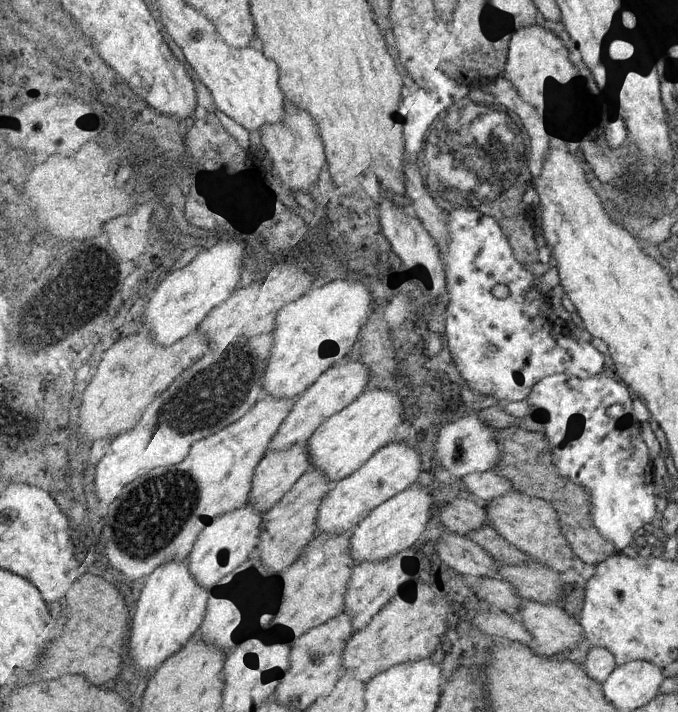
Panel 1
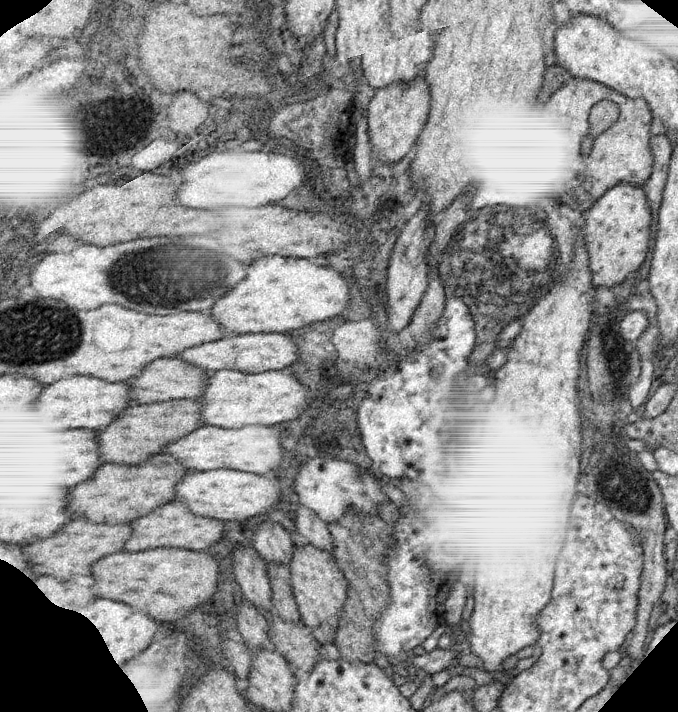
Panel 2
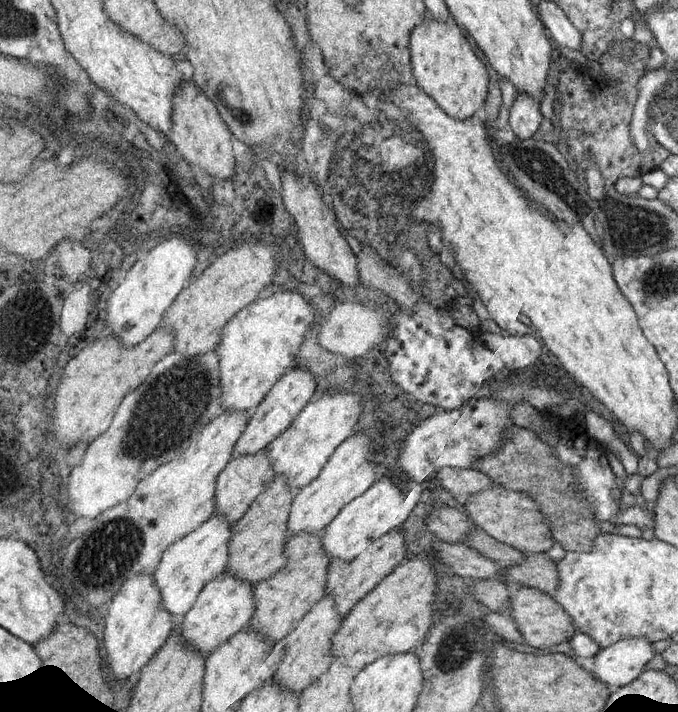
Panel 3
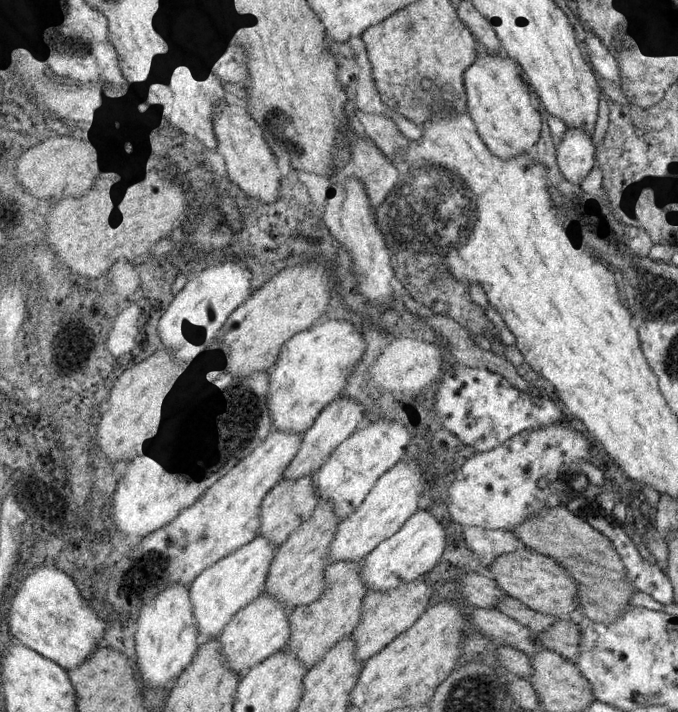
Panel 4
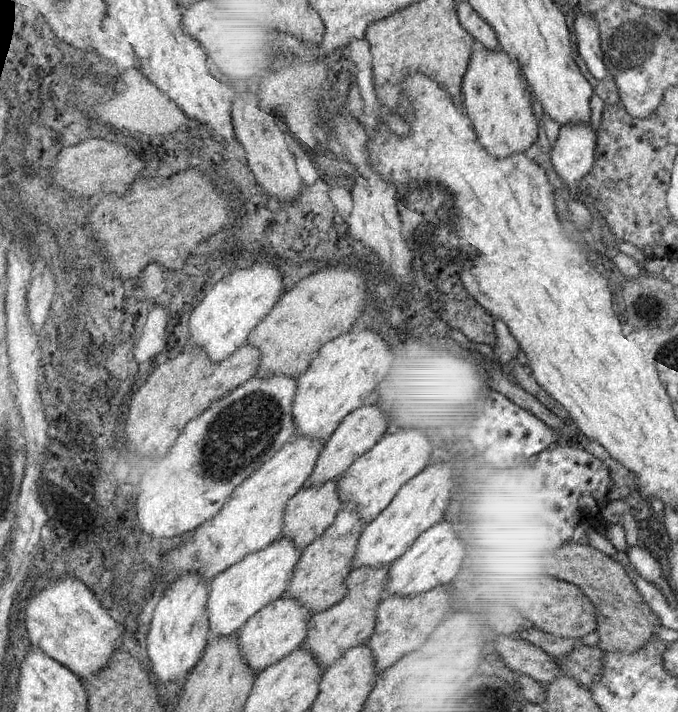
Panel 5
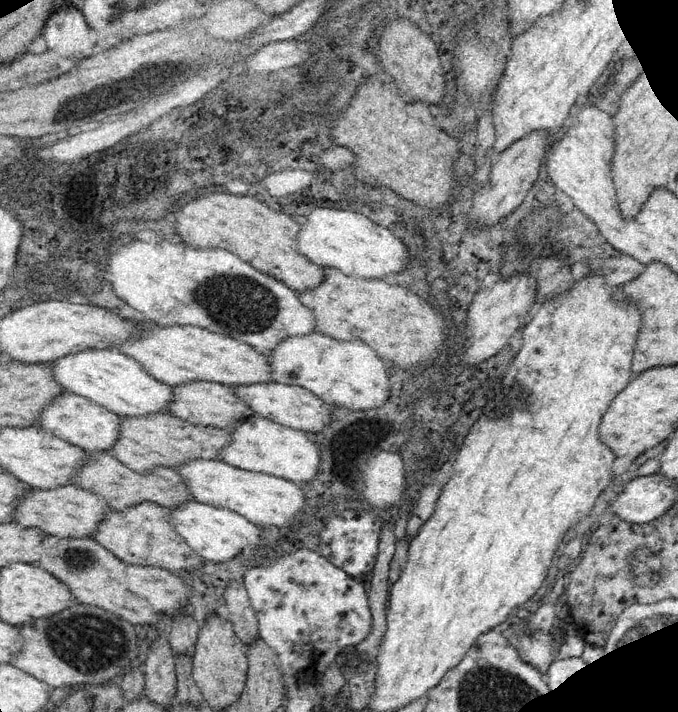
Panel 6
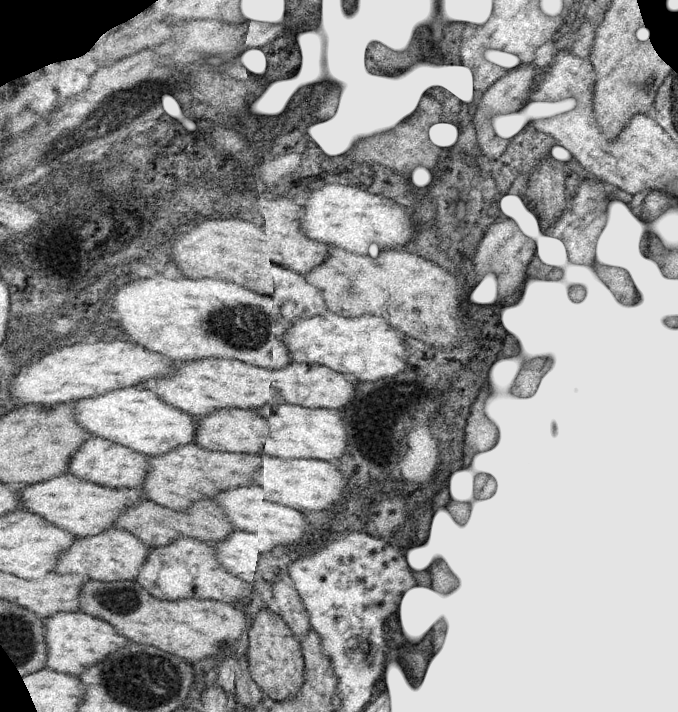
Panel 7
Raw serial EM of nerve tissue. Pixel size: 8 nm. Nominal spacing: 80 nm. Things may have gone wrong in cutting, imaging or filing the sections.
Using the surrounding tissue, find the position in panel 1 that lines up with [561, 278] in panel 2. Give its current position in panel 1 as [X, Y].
[531, 133]

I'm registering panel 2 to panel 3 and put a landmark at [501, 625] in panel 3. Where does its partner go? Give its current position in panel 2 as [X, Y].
[246, 667]

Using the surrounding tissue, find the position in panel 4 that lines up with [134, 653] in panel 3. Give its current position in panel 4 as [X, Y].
[156, 680]

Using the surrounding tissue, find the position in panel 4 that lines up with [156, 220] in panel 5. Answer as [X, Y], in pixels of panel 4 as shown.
[133, 213]

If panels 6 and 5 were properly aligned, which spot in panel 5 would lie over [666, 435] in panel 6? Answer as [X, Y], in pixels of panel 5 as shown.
[529, 90]

